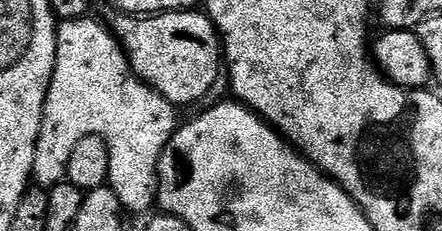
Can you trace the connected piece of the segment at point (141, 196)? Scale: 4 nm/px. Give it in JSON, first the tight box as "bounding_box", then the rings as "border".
{"bounding_box":[36,17,177,213],"border":[[[85,17],[82,19],[70,19],[63,24],[62,30],[57,34],[58,49],[56,50],[56,71],[52,75],[52,84],[48,90],[46,97],[46,105],[44,106],[44,120],[42,121],[42,129],[38,137],[38,145],[36,146],[36,162],[38,164],[38,179],[41,184],[52,185],[57,182],[58,176],[56,171],[63,172],[66,164],[70,161],[70,152],[74,150],[74,145],[78,145],[78,141],[82,141],[82,137],[90,137],[91,135],[101,135],[107,141],[107,147],[110,149],[110,167],[112,173],[108,175],[108,185],[119,199],[121,208],[125,212],[144,213],[156,203],[156,185],[157,185],[157,165],[160,163],[162,152],[172,139],[172,134],[177,130],[175,106],[166,101],[159,93],[153,90],[148,84],[142,82],[129,65],[128,56],[124,52],[124,48],[119,43],[115,34],[107,26],[104,27],[98,20],[93,17]]]}

